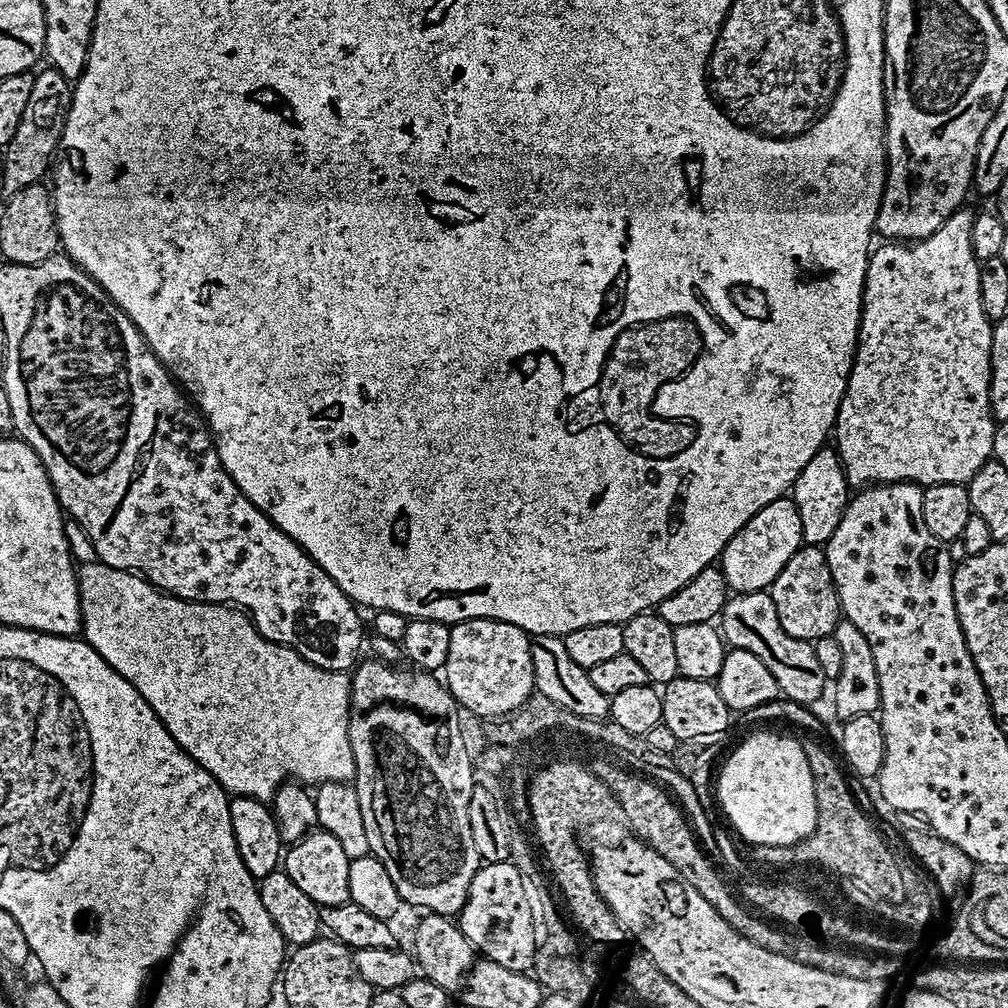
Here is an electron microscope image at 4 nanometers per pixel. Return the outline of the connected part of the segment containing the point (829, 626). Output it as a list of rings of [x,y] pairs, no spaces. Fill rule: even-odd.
[[[804,544],[800,547],[792,555],[790,562],[782,566],[778,578],[774,578],[770,591],[774,610],[778,610],[778,622],[782,622],[782,630],[786,630],[786,634],[799,640],[815,642],[818,638],[835,633],[842,613],[823,547],[814,544]]]

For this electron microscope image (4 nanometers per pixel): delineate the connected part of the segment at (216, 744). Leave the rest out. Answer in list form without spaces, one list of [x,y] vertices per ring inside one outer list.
[[[91,562],[78,572],[80,583],[80,622],[82,625],[83,639],[99,654],[103,660],[154,710],[156,717],[164,723],[166,730],[178,742],[182,751],[188,753],[192,759],[199,762],[218,783],[224,791],[232,796],[249,796],[254,800],[271,801],[273,794],[281,784],[292,781],[305,786],[319,786],[328,781],[351,781],[356,775],[354,754],[350,750],[348,737],[348,711],[352,708],[352,681],[348,672],[331,672],[322,670],[306,658],[302,658],[293,648],[275,644],[268,640],[252,625],[252,619],[247,612],[226,604],[201,604],[195,600],[181,600],[178,596],[170,596],[152,587],[142,576],[134,572],[127,572],[121,568],[111,568],[99,562]]]

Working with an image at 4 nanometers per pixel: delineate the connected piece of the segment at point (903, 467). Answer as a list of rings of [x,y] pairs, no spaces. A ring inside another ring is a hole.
[[[961,206],[957,212],[934,234],[915,242],[884,242],[871,249],[866,278],[864,279],[864,304],[860,308],[860,333],[856,336],[856,355],[852,357],[852,369],[848,371],[848,385],[840,403],[834,425],[834,447],[840,456],[840,465],[844,467],[844,476],[853,489],[859,490],[874,484],[894,484],[911,482],[921,486],[930,484],[963,484],[978,472],[987,460],[993,459],[994,436],[997,421],[992,419],[988,405],[990,390],[990,342],[992,341],[993,321],[982,310],[980,294],[980,265],[970,246],[973,209]]]

